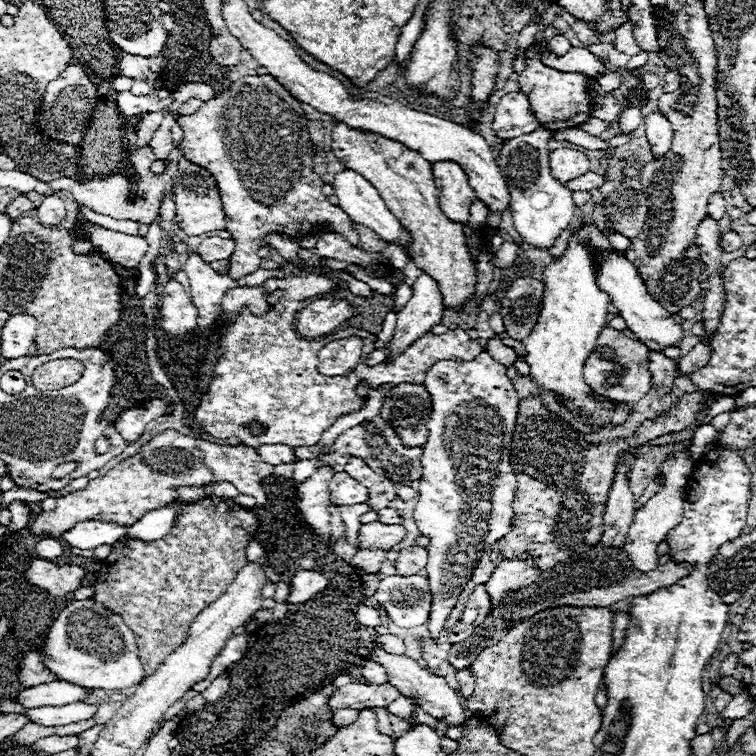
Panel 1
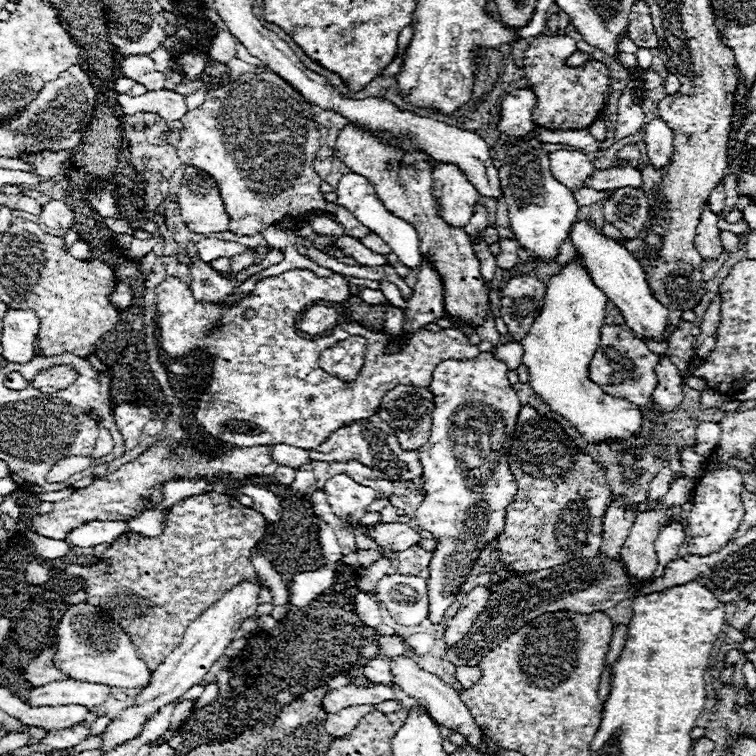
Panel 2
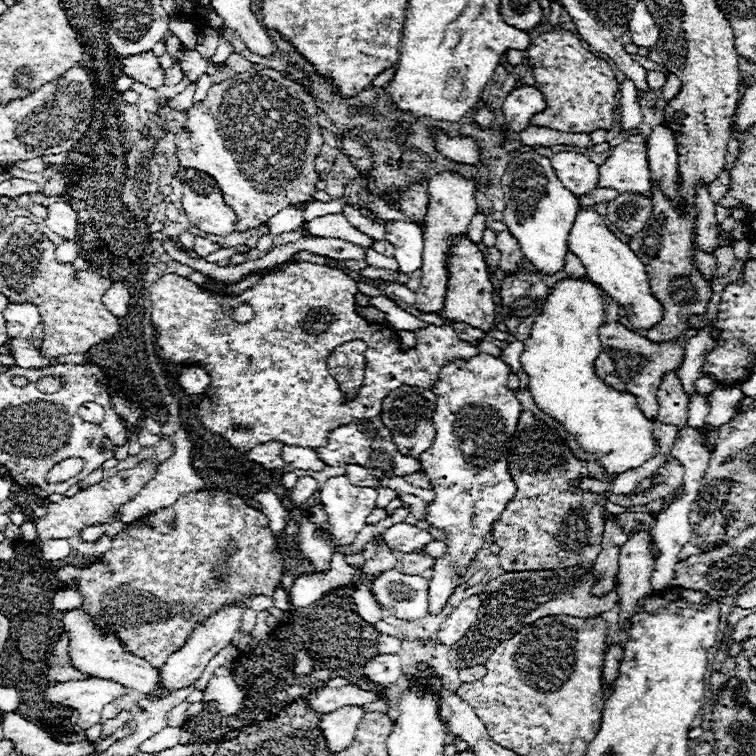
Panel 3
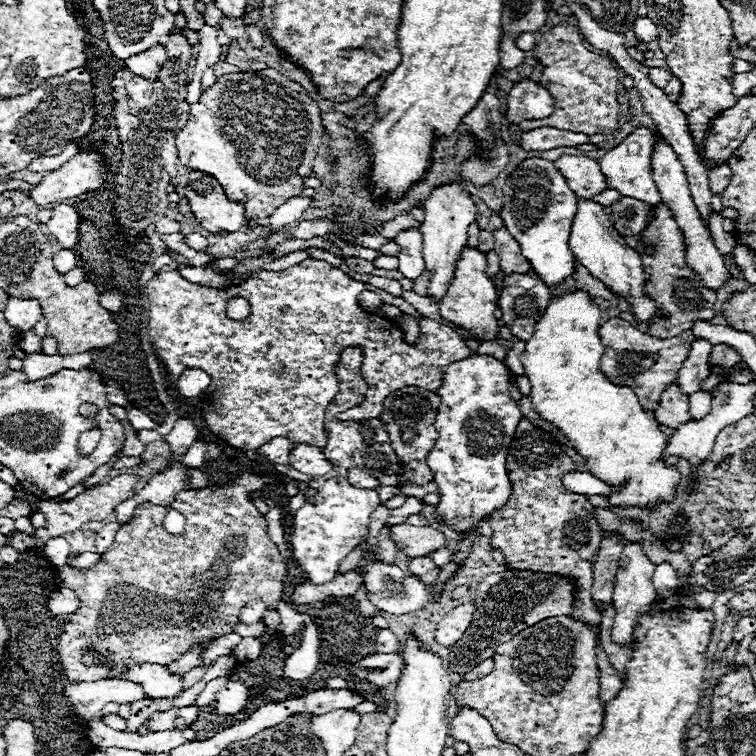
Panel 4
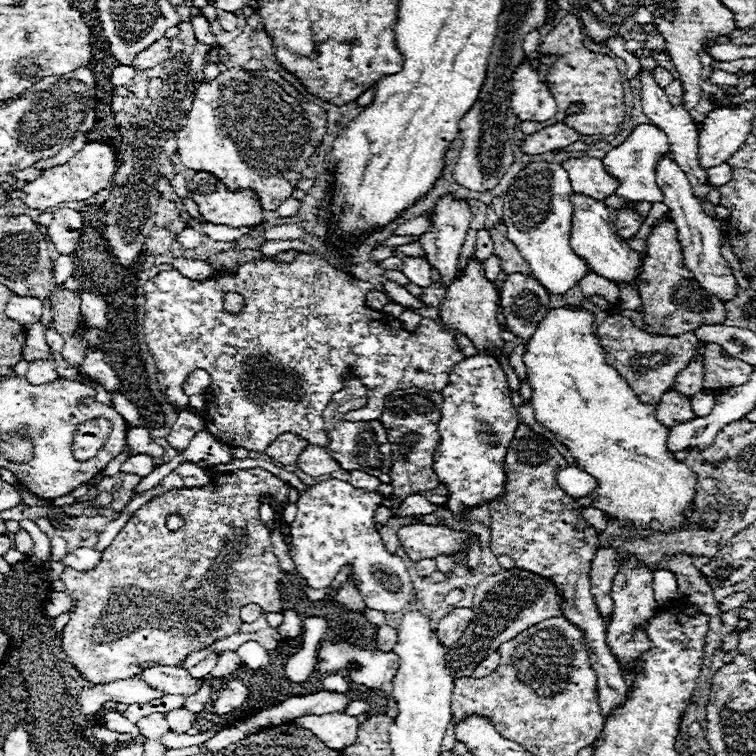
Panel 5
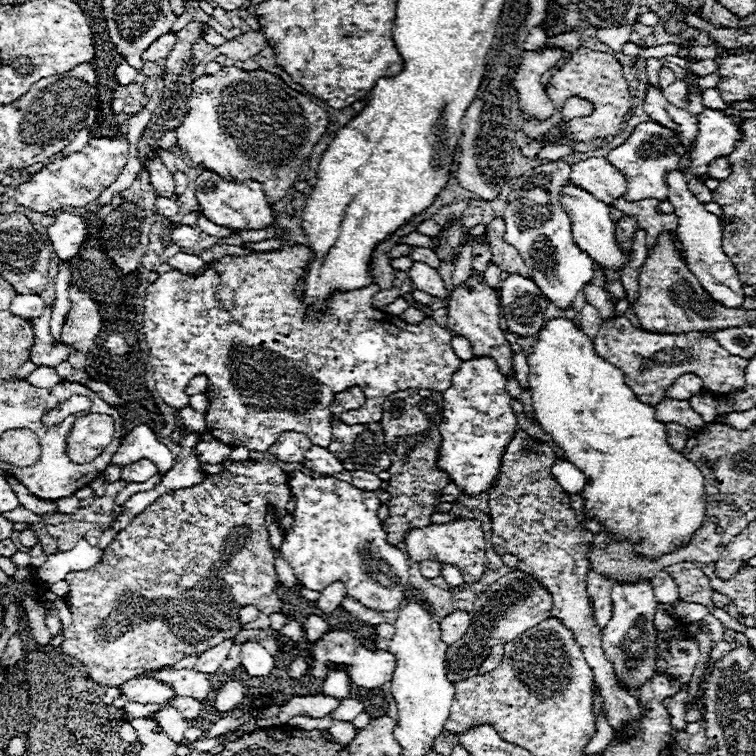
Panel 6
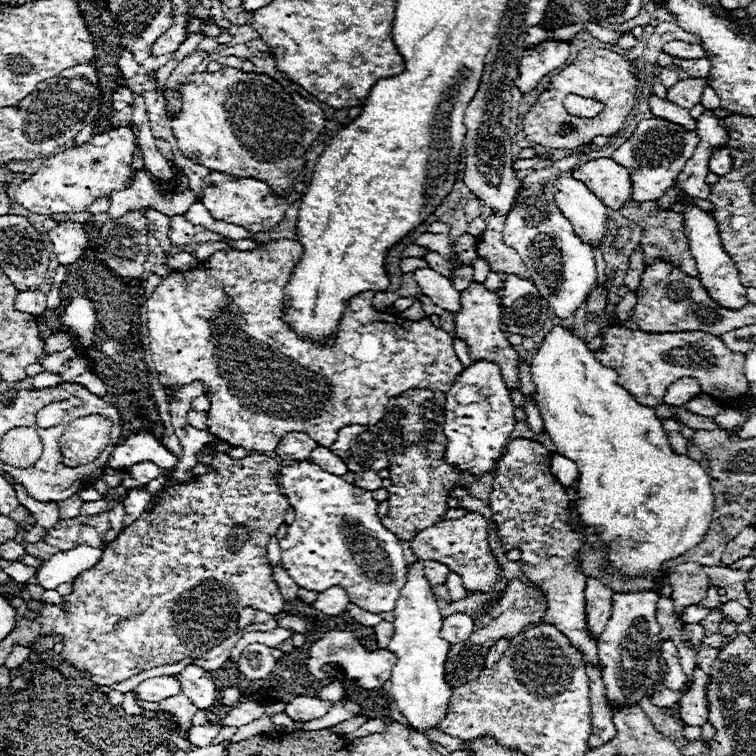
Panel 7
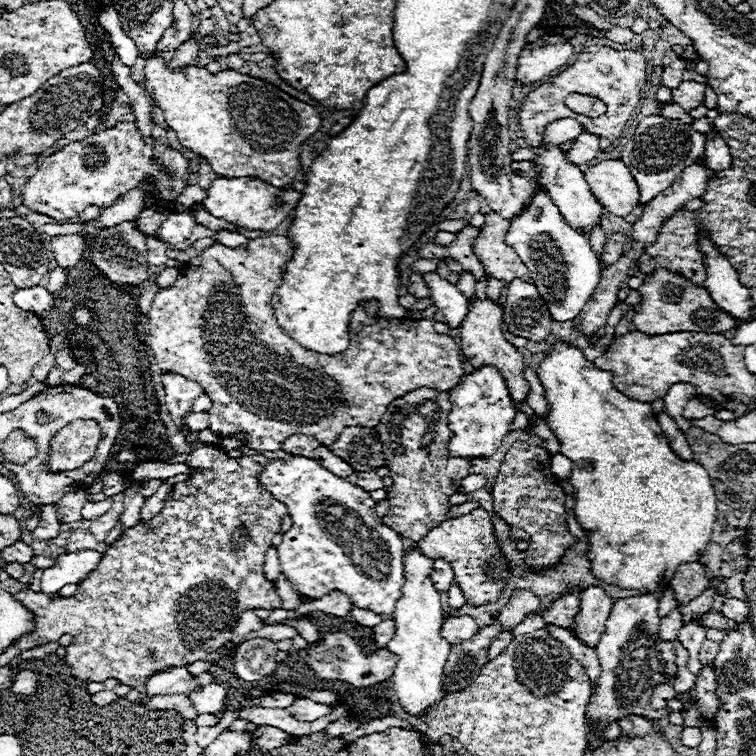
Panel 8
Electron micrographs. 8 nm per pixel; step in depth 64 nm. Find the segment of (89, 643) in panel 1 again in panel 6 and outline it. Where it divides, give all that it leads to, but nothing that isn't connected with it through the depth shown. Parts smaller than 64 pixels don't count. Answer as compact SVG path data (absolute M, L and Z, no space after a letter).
M164 668L164 670L156 672L152 678L162 680L168 686L172 686L178 696L190 696L190 698L194 698L198 702L206 702L208 694L212 692L210 680L206 678L206 674L196 672L196 670Z

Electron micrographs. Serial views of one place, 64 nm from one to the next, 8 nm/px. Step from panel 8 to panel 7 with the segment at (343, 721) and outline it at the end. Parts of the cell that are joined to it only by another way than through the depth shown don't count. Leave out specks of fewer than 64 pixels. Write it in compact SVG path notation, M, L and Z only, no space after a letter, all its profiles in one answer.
M358 715L354 718L350 718L350 720L346 720L346 722L342 722L342 724L336 724L334 728L330 728L334 734L350 734L350 732L354 732L354 730L360 728L362 724L366 723L368 718L366 716Z

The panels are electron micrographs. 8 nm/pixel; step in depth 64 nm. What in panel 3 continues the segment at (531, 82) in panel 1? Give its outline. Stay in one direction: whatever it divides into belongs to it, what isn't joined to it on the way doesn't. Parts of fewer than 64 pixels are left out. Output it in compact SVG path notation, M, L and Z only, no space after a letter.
M554 28L554 32L544 32L544 34L536 36L532 40L532 46L528 48L528 60L530 60L530 66L536 76L536 88L542 90L542 94L548 102L548 108L530 120L530 126L546 126L546 128L562 130L562 132L586 132L586 134L590 134L598 128L602 128L606 132L614 128L614 110L618 106L618 100L616 100L618 80L614 76L612 66L606 60L602 60L602 58L594 56L592 52L588 52L586 48L582 48L578 34L574 34L570 30Z

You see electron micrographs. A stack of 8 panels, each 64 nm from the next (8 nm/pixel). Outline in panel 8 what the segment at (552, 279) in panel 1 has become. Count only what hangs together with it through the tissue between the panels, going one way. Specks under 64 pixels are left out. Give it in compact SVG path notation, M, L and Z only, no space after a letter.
M558 342L554 346L554 350L548 354L548 358L538 366L538 378L542 382L542 386L546 388L546 400L550 404L550 416L546 418L548 420L548 426L550 430L558 436L560 440L560 454L564 454L566 458L572 460L572 472L570 472L570 484L574 486L576 490L576 506L574 506L574 514L576 514L576 520L578 524L586 530L586 536L588 536L588 558L592 562L590 570L594 574L594 578L598 580L604 580L606 584L614 584L614 586L620 586L620 588L634 588L634 590L646 590L648 594L654 594L654 592L664 592L668 586L670 586L670 580L672 580L672 574L676 572L676 568L680 564L686 564L686 562L698 562L700 558L700 552L704 550L704 546L710 542L710 536L712 536L712 526L714 526L714 520L716 520L716 496L714 496L714 486L712 486L712 478L708 476L708 472L696 464L696 462L684 462L682 458L678 458L672 448L668 446L668 440L666 436L662 434L658 422L656 422L656 414L652 410L650 404L644 404L644 402L636 402L636 400L630 400L630 398L624 398L622 392L618 392L614 386L612 386L612 374L604 372L604 370L598 370L592 362L588 362L584 358L584 354L576 348L570 348L570 346L564 346L562 342Z

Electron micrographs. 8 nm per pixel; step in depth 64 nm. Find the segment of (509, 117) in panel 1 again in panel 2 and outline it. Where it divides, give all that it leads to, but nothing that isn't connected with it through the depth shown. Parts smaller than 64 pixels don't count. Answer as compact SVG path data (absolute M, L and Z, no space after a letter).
M528 88L506 94L500 102L498 130L508 136L526 136L536 128L532 114L536 106L536 94Z

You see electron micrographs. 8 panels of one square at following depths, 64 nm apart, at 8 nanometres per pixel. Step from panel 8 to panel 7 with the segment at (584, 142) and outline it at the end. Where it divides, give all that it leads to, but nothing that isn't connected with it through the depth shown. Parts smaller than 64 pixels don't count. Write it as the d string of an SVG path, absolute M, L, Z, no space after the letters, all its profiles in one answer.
M586 142L580 146L580 152L570 154L558 162L554 162L550 168L536 170L522 178L522 190L516 198L514 208L506 216L506 228L504 228L504 242L512 246L522 262L526 264L532 282L540 290L540 294L548 300L554 314L562 320L572 316L580 304L588 298L590 290L596 286L596 262L592 248L584 244L574 232L570 222L562 216L554 202L554 180L560 172L574 170L584 156L584 150L592 142Z

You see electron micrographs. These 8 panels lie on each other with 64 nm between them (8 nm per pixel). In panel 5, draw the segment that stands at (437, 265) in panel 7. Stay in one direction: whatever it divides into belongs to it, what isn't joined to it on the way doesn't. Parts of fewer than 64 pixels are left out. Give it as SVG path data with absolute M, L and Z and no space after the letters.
M416 242L416 244L408 244L408 246L398 246L396 250L398 250L396 254L402 256L402 258L404 258L404 256L420 256L420 258L426 260L426 252L424 252L424 248L418 246L418 242Z

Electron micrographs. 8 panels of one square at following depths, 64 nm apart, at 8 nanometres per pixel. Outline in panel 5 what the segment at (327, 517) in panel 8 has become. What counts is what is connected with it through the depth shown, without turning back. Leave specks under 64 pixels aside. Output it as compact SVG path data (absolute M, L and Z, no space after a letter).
M330 478L308 486L308 490L300 494L296 506L298 512L296 520L290 524L288 552L296 564L296 572L310 588L320 590L330 586L344 564L350 564L350 576L368 608L390 614L406 610L412 582L404 560L384 548L382 536L376 530L374 512L382 506L378 492L354 488L344 480Z

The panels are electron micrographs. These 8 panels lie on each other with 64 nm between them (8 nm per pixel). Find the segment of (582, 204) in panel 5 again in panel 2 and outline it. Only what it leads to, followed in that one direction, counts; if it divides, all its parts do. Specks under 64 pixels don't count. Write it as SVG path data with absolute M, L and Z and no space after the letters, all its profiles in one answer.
M580 220L572 226L570 230L570 242L576 248L576 252L582 258L584 268L588 270L592 282L604 290L608 300L620 308L624 314L626 324L638 334L638 336L652 336L652 338L662 338L662 332L666 330L666 320L668 320L668 310L652 296L652 290L646 282L646 274L636 258L624 248L624 244L616 242L614 238L608 238L600 226L596 226L590 220Z

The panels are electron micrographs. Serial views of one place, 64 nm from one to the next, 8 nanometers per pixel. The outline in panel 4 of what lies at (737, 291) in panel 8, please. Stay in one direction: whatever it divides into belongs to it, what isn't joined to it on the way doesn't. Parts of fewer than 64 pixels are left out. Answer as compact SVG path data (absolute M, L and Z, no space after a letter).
M660 138L660 142L656 142L656 150L652 154L652 178L660 190L660 196L664 200L664 204L672 210L672 216L676 218L676 224L680 226L682 234L684 234L684 244L686 244L686 262L688 266L700 276L700 280L704 282L704 286L708 286L710 290L718 290L726 284L726 280L730 280L730 272L722 260L722 254L718 252L712 232L710 228L704 224L704 220L700 218L696 204L692 200L688 182L686 182L686 174L684 168L680 166L680 160L676 158L674 150L666 144L664 138Z

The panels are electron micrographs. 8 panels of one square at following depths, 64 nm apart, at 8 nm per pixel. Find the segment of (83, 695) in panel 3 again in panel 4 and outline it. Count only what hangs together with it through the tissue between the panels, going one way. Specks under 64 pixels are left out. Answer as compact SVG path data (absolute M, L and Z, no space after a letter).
M122 678L98 680L98 682L74 682L62 690L66 700L76 706L78 718L82 722L100 720L100 710L108 702L130 704L138 700L146 700L146 692L136 682L128 682Z

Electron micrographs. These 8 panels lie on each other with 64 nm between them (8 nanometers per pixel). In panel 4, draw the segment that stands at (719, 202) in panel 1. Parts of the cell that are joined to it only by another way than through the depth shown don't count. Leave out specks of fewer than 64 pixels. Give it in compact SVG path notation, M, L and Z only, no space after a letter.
M720 164L720 166L712 168L712 170L708 170L708 178L710 178L710 190L714 194L722 194L724 188L730 184L732 170L726 164Z

